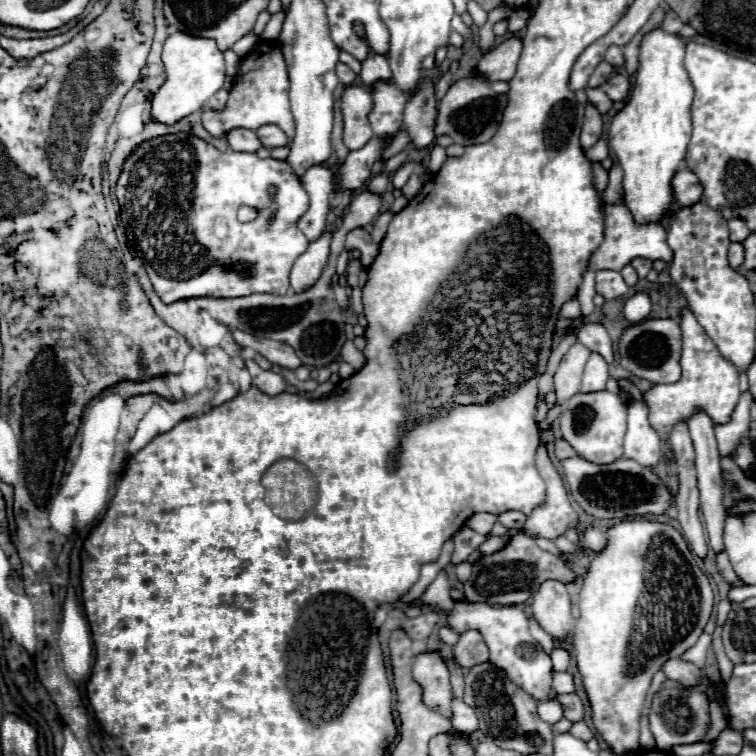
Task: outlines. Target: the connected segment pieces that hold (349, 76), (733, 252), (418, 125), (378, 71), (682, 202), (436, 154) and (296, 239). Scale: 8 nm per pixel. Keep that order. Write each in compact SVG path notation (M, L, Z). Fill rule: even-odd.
M338 62L336 66L336 74L337 78L339 78L339 82L345 84L345 86L349 86L349 84L355 80L355 74L353 74L353 71L346 64L341 62Z
M731 244L731 246L729 246L727 260L729 260L729 266L731 266L733 270L737 270L737 268L741 266L741 260L743 260L743 248L741 248L741 244Z
M423 80L421 88L409 98L405 106L405 128L417 148L427 148L435 142L433 120L437 116L435 86L431 80Z
M369 52L369 56L363 60L363 68L361 68L359 76L365 86L371 86L377 80L389 80L391 72L389 72L389 64L387 64L387 56Z
M679 170L673 178L673 204L671 212L675 212L682 207L693 206L701 200L703 196L703 186L697 180L697 176L691 170Z
M433 146L431 148L431 162L429 162L429 168L431 168L431 172L435 174L437 172L437 168L441 168L441 164L447 160L447 154L445 154L445 148L441 148L441 146Z
M179 132L179 134L167 134L167 136L159 136L153 140L147 140L145 144L141 144L141 148L137 148L137 152L133 152L133 156L129 156L129 160L123 164L119 182L117 182L117 200L121 206L121 222L125 226L127 232L127 244L129 250L133 254L137 254L143 264L145 270L151 278L151 284L157 292L157 296L169 304L173 300L185 300L185 298L193 298L193 296L211 296L211 298L237 298L237 296L249 296L255 292L265 292L265 294L275 294L275 296L283 296L289 292L289 270L293 266L293 262L307 250L309 240L305 238L305 234L297 228L299 218L307 212L309 208L309 196L303 188L303 184L299 182L299 178L295 176L293 168L285 162L285 160L275 160L275 158L259 158L255 152L219 152L215 146L207 144L205 140L191 136L187 132ZM269 188L275 188L275 194L269 194ZM239 206L253 206L259 210L259 216L253 222L239 222L237 220L237 210Z

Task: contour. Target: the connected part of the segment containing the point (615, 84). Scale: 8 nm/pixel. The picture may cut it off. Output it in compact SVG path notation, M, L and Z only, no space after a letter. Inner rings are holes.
M617 74L611 82L605 82L601 88L605 90L605 94L607 94L613 102L621 102L621 100L625 100L625 98L627 98L629 88L631 88L631 82L629 82L629 78L627 78L627 76Z

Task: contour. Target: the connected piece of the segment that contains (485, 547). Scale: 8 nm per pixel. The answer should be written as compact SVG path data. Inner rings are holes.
M505 534L505 536L495 536L495 538L487 538L487 540L479 546L479 552L481 552L481 554L493 554L493 552L501 550L507 540L509 540L509 534Z

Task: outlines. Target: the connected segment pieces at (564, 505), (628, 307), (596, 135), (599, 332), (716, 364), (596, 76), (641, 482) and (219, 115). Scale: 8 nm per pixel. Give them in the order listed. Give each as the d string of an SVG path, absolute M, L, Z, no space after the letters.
M539 446L535 462L541 478L547 484L547 496L545 496L545 502L539 504L533 510L533 514L527 516L525 532L529 536L543 536L543 538L555 540L563 536L565 530L575 528L579 524L579 518L569 504L569 496L563 486L563 480L555 470L555 466L551 464L545 446Z
M639 292L635 294L633 298L627 300L627 304L624 306L625 318L631 323L636 324L646 319L649 315L646 315L646 302L649 302L649 295L645 292Z
M593 104L585 106L585 120L583 120L583 132L581 132L581 146L583 150L591 148L603 134L603 122L601 114Z
M585 324L579 332L577 332L577 340L587 346L591 352L601 354L607 364L611 364L615 360L613 356L613 346L611 346L611 338L607 334L607 330L601 324Z
M685 308L681 316L683 316L681 332L683 332L683 342L685 342L685 350L681 354L681 380L675 384L651 386L649 390L643 392L643 398L641 398L649 408L649 422L661 438L661 452L667 460L675 460L675 452L669 442L669 432L679 422L689 422L691 416L695 416L697 412L705 412L713 420L715 426L727 424L741 396L739 376L733 364L721 358L721 354L717 352L717 346L705 334L703 326L697 322L697 318L689 308Z
M601 62L601 64L595 68L595 72L593 72L591 80L589 80L589 86L591 86L591 88L601 86L601 84L609 78L609 74L611 74L611 72L613 72L613 66L611 66L609 62Z
M579 456L561 460L571 496L575 502L595 518L607 520L625 520L637 516L661 516L673 504L671 490L661 482L661 478L647 466L637 464L635 460L619 458L613 464L593 464Z
M261 42L257 48L241 60L239 74L235 76L235 86L229 92L229 102L223 112L207 110L203 112L203 126L211 136L221 138L229 128L249 128L257 130L263 124L277 124L289 140L295 136L295 122L289 108L289 76L285 72L285 60L275 42Z

